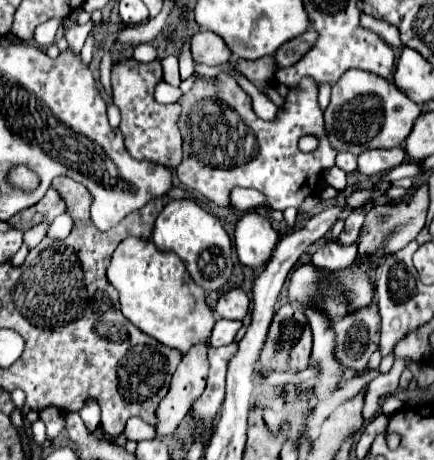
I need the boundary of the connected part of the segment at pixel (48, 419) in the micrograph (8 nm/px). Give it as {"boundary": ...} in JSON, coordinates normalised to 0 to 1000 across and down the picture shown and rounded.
{"boundary":[[[101,887],[101,896],[88,896],[88,904],[111,930],[111,952],[129,952],[147,935],[147,896],[134,887]]]}

